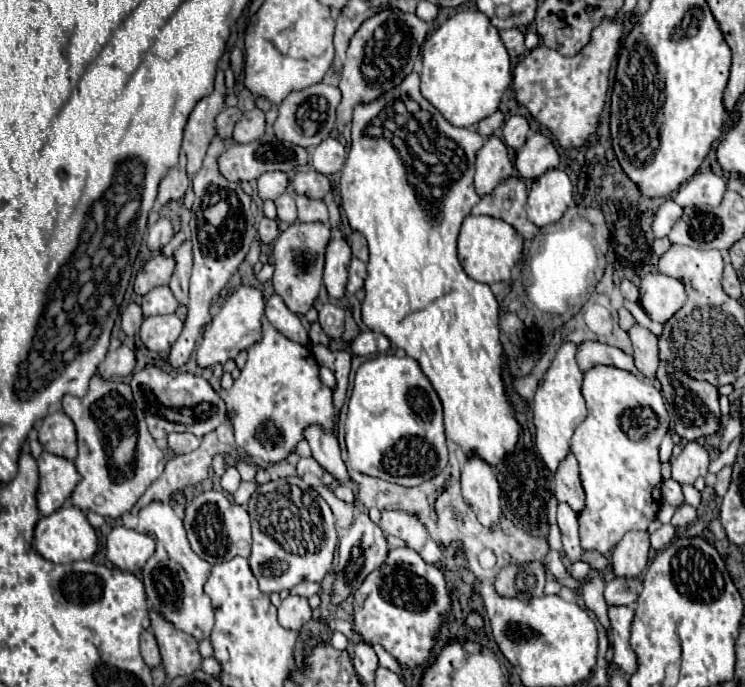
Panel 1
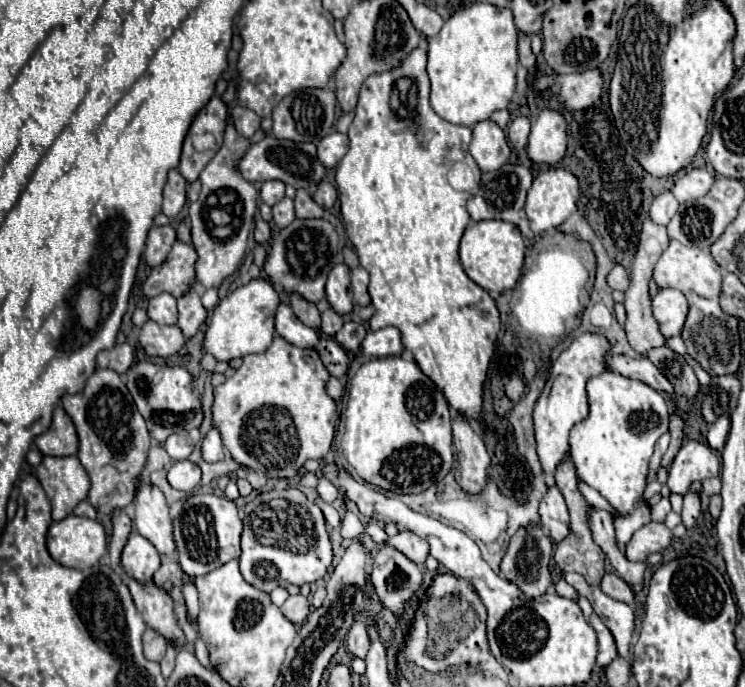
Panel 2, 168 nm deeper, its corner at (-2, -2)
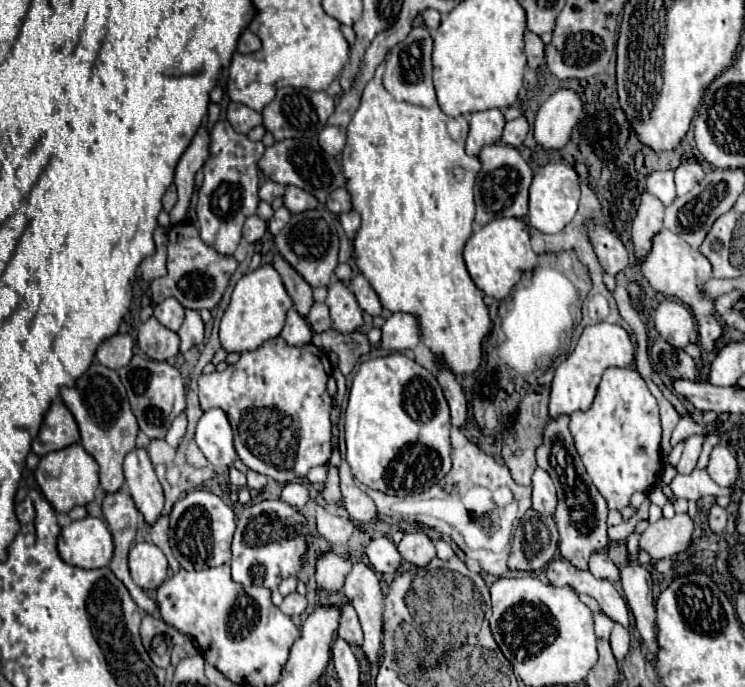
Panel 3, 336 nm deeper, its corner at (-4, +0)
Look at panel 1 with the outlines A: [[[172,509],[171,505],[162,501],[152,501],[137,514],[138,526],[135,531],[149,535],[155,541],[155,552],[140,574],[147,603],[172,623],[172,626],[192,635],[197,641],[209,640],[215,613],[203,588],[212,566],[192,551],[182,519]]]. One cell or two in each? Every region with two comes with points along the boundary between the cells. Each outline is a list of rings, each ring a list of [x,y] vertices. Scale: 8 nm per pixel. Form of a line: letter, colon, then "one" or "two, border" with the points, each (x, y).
A: one

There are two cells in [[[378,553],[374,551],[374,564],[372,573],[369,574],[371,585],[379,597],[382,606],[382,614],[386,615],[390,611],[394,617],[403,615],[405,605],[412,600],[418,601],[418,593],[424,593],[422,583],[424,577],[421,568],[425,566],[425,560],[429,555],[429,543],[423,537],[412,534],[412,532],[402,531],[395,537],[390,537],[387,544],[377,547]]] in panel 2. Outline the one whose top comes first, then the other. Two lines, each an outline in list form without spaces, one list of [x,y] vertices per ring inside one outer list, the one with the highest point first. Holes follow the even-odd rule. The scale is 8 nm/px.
[[[402,531],[395,537],[388,538],[387,544],[404,553],[408,559],[419,565],[419,568],[425,566],[426,557],[429,555],[429,543],[423,537],[412,534],[412,532]]]
[[[383,544],[377,547],[378,553],[374,551],[374,564],[372,565],[372,573],[369,574],[371,585],[379,597],[379,603],[382,606],[382,614],[386,615],[390,611],[394,617],[398,618],[403,615],[405,605],[411,603],[412,600],[418,601],[418,593],[424,593],[422,583],[424,577],[421,568],[414,561],[408,559],[404,553],[390,546]]]

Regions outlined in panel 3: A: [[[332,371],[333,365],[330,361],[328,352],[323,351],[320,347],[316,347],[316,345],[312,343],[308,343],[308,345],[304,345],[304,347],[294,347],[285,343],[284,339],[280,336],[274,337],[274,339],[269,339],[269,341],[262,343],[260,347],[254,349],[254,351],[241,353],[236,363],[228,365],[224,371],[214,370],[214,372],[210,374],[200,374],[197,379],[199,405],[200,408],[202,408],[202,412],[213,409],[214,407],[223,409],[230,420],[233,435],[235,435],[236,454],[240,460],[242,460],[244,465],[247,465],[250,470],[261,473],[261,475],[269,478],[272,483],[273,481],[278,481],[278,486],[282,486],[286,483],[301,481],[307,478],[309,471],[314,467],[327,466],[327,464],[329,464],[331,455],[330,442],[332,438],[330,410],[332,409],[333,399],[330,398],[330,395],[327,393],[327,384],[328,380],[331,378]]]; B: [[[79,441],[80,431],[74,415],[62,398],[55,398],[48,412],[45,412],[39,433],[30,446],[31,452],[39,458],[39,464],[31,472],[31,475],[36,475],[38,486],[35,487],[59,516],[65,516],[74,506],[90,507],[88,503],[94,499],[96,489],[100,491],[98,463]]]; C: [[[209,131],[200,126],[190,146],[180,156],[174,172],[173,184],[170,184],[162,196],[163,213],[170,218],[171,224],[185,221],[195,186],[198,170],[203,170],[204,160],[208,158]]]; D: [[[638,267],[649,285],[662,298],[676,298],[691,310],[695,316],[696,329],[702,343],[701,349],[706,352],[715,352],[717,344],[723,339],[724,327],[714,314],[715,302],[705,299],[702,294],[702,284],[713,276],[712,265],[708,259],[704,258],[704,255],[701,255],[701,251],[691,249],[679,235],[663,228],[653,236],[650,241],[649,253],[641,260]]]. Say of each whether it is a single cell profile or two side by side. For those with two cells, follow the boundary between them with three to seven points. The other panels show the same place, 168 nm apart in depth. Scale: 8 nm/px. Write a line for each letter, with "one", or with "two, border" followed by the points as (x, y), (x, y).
A: one
B: two, border (78, 442), (73, 442), (57, 450), (48, 451), (39, 458)
C: two, border (174, 184), (176, 200), (173, 207), (166, 213)
D: one

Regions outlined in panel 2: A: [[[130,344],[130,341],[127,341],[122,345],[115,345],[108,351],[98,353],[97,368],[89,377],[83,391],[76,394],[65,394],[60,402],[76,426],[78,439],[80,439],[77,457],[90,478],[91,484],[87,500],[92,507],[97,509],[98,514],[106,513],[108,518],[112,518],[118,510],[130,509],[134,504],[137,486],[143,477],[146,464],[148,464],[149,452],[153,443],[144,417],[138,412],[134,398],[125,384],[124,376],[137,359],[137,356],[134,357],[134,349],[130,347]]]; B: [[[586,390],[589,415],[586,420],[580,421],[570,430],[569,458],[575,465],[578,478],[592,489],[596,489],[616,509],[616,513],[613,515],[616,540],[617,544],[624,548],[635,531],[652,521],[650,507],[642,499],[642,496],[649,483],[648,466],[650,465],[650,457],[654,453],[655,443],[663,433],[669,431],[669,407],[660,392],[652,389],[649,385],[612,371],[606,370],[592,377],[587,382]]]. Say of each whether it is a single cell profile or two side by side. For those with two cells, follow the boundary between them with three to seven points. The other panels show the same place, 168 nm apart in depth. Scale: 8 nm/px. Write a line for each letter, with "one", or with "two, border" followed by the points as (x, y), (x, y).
A: two, border (97, 368), (111, 368), (123, 377)
B: one

